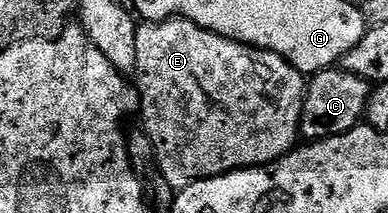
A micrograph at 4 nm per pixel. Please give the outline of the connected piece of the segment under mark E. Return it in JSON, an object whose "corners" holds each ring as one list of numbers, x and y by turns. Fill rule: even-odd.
{"corners":[[171,18,165,22,155,23,153,26,142,26,137,31,136,78,138,80,136,79,136,84,140,89,140,113,142,112,142,120,146,123,144,132,149,136,150,143,154,145,157,169,171,186,185,186,196,180,211,180,213,176,237,172,239,168,270,166,281,160,283,156,289,156,295,151,299,143,297,142,298,131,303,131,304,128,308,80,289,60,285,60,283,56,278,56,275,52,267,52,237,40,231,40,228,36,220,36,217,32,211,32,209,28,201,28,198,24,193,24,191,20,181,18]]}

